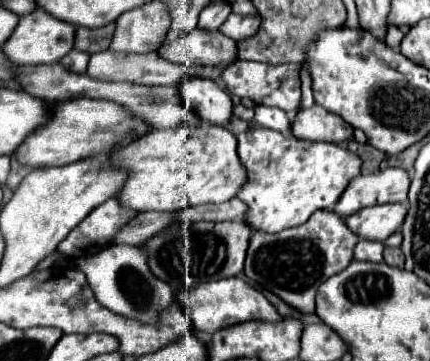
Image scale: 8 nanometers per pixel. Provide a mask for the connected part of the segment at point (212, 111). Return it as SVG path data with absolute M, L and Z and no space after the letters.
M186 76L178 88L186 106L192 108L200 120L206 120L208 124L224 124L232 116L232 100L228 92L214 80Z

